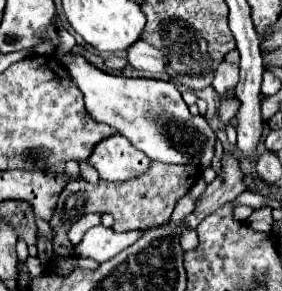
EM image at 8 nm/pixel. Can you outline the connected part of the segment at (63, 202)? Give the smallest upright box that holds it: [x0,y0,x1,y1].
[48,162,200,256]

